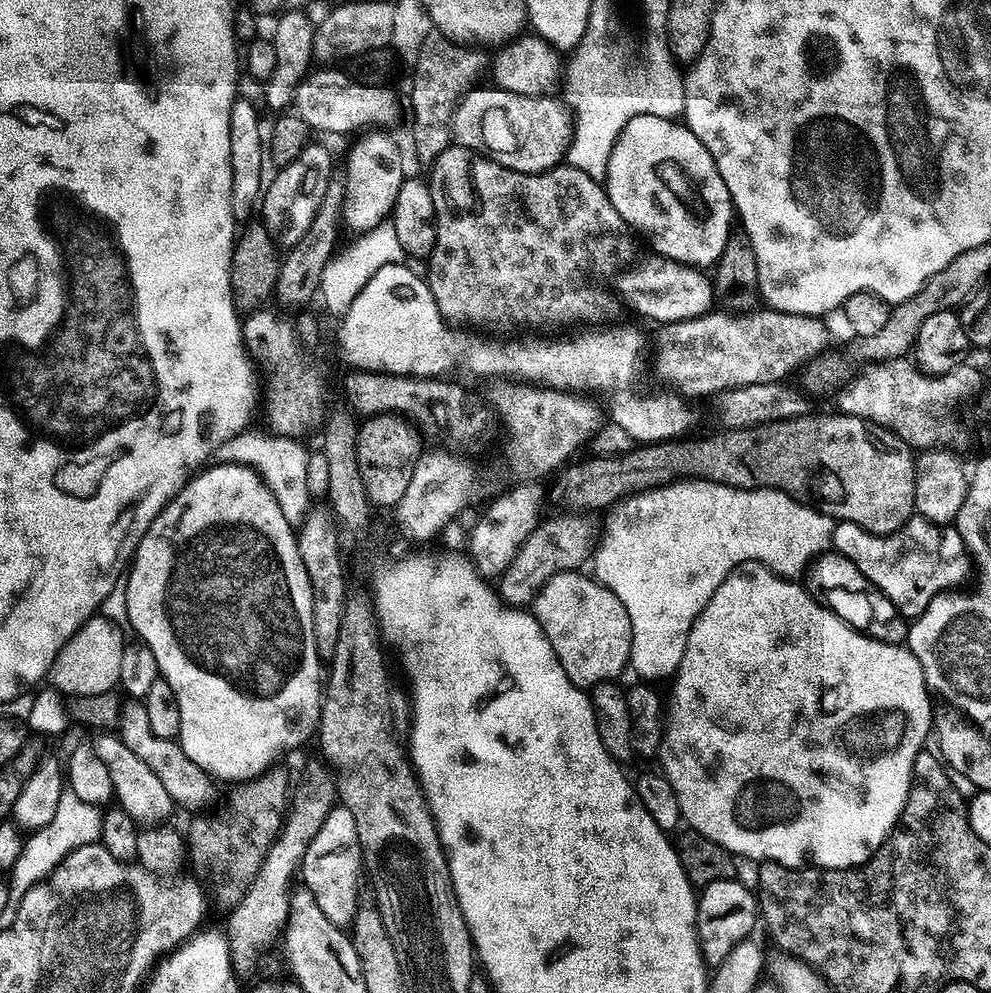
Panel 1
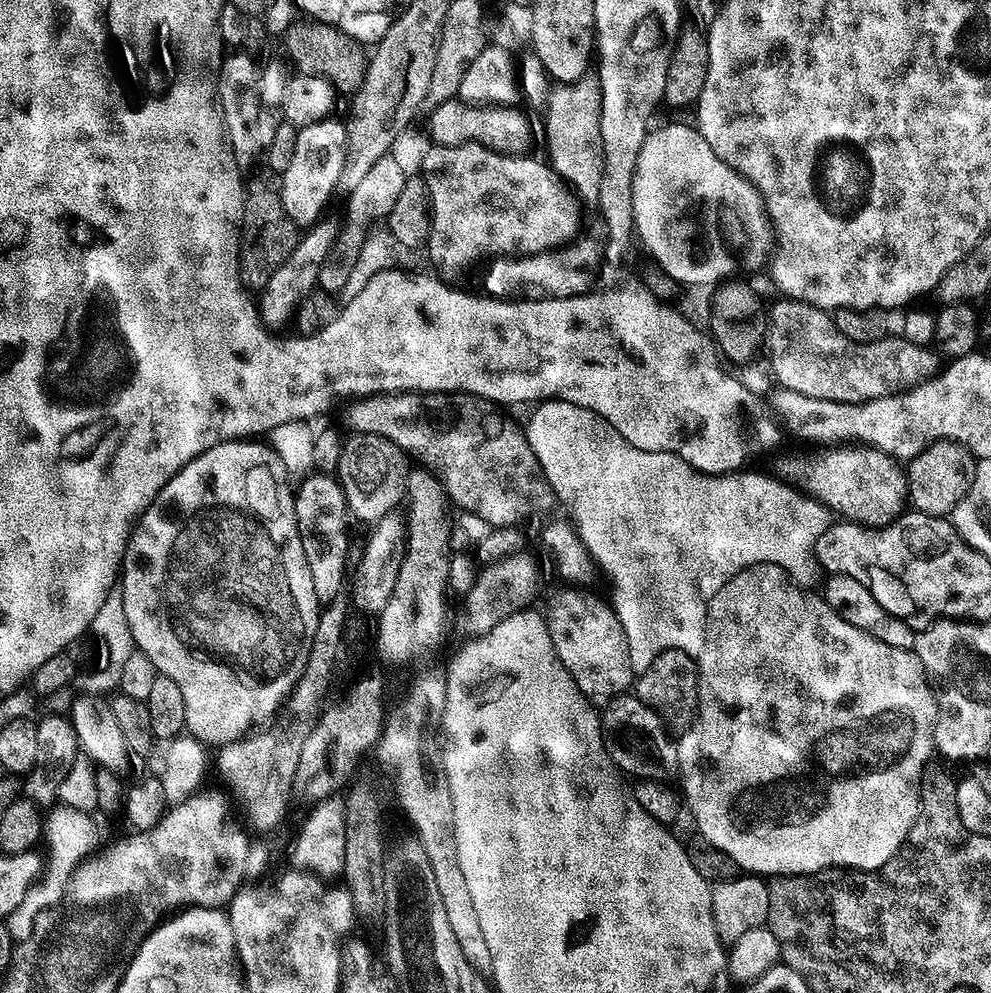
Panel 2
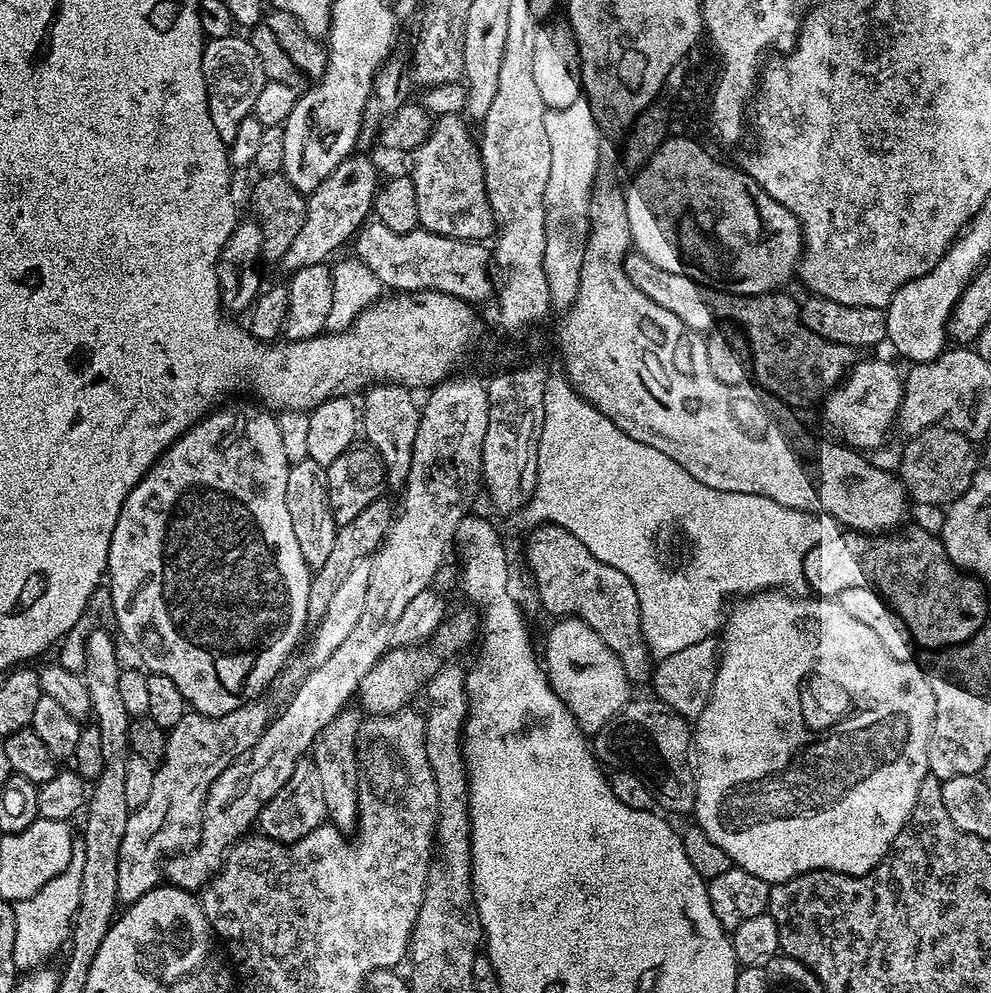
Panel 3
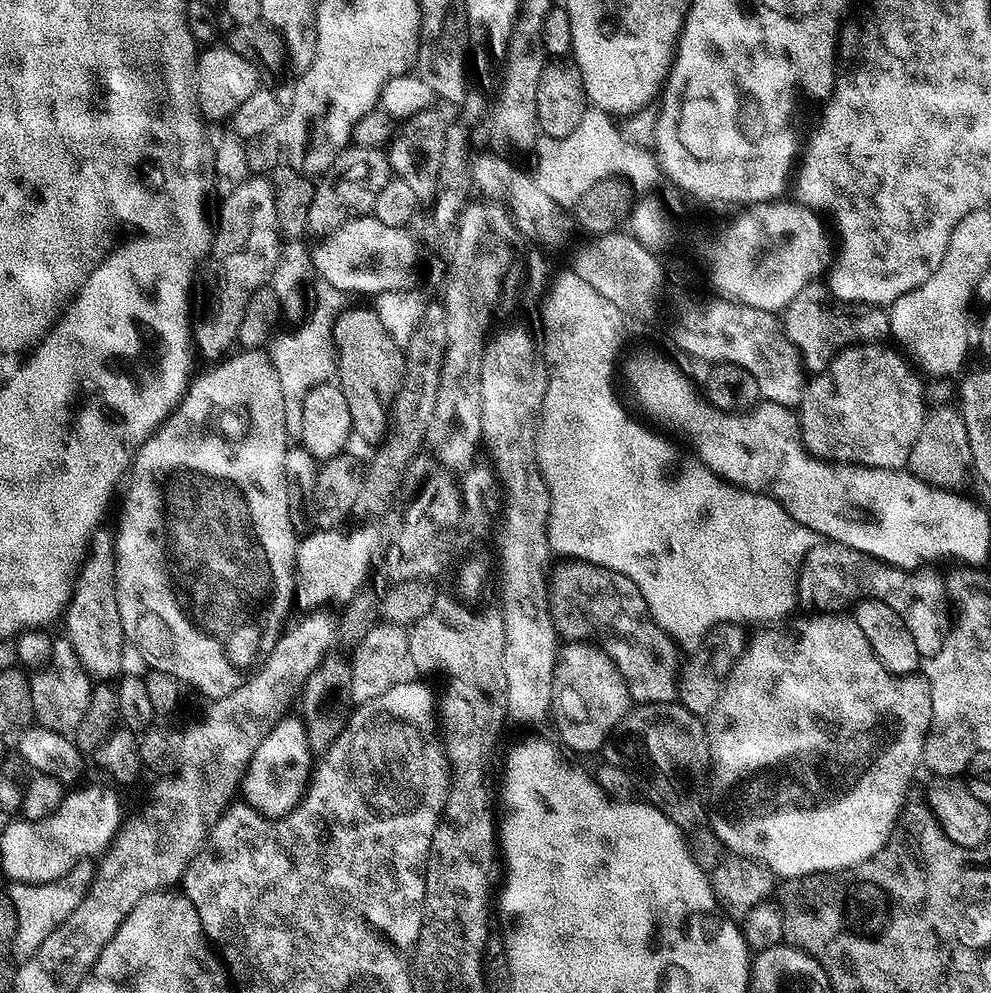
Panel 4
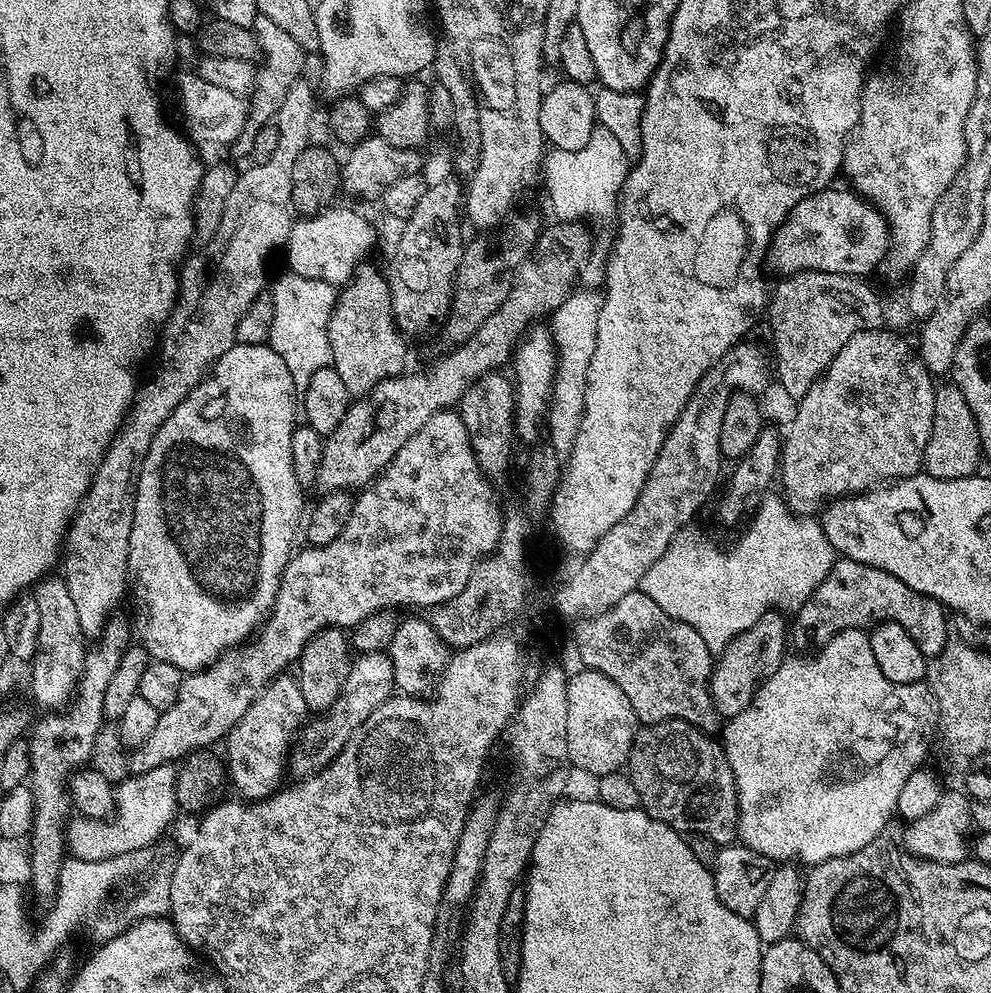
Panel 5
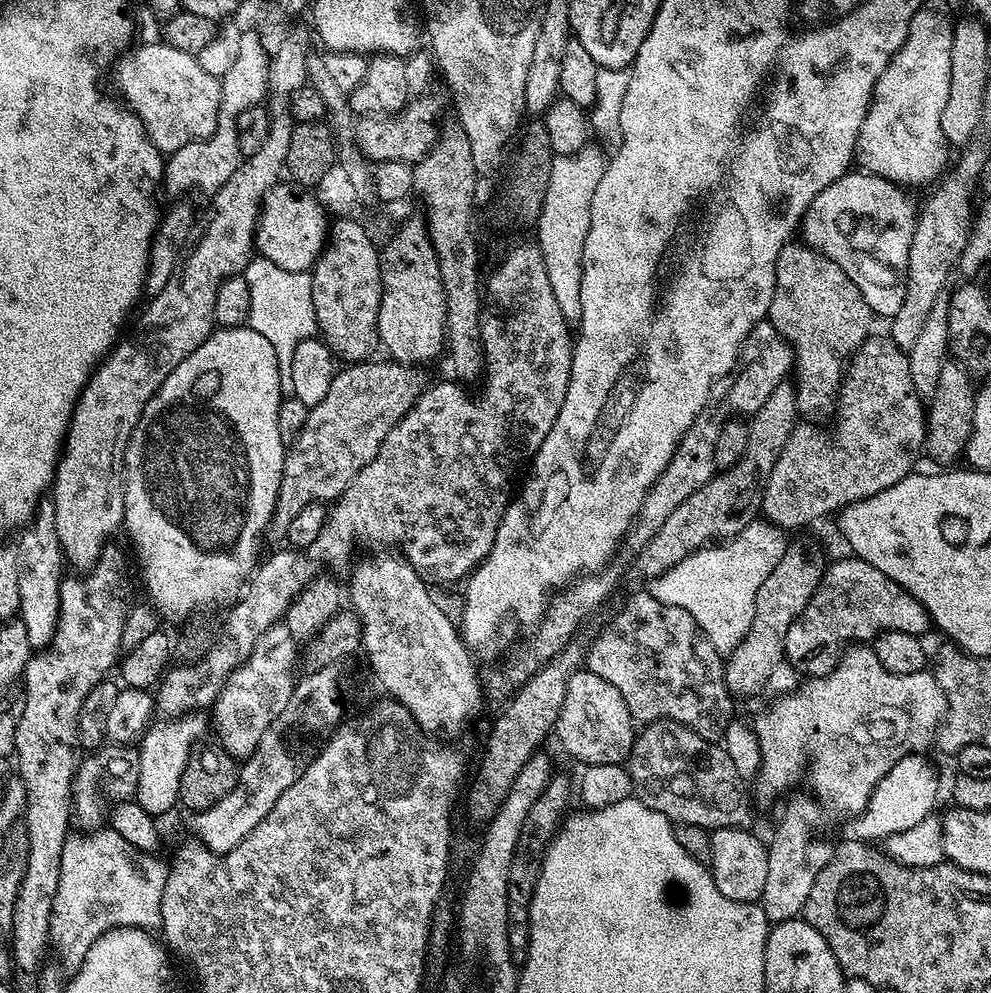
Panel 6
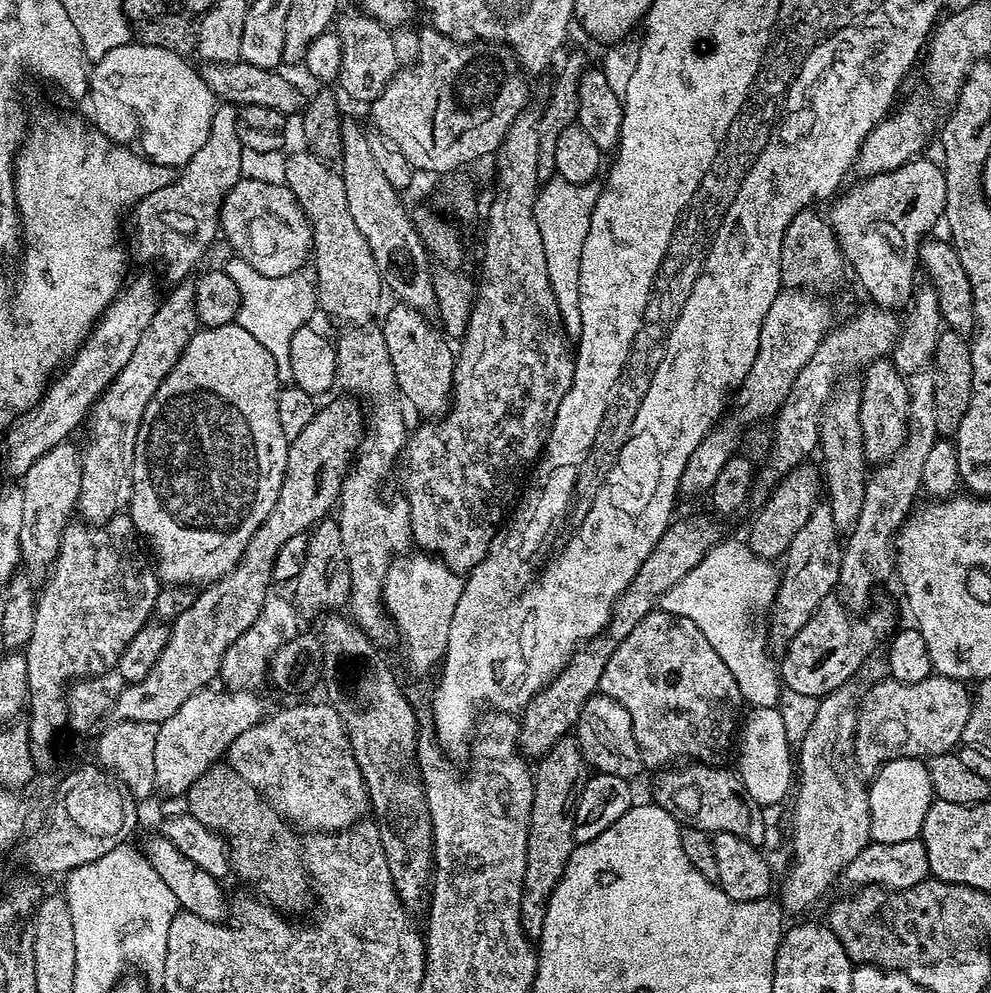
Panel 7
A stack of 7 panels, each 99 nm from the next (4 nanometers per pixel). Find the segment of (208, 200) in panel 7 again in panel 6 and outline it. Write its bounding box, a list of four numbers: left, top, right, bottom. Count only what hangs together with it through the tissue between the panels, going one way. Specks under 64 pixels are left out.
[162,30,270,198]

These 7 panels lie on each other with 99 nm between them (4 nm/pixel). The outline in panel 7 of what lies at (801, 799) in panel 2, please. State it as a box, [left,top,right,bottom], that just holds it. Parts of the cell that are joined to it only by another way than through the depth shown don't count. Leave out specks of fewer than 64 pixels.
[854,674,973,777]

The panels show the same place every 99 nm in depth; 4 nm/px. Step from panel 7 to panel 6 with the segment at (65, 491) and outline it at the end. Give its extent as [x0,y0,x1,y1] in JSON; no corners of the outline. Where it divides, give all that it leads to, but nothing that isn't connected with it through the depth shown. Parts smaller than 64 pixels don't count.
[18,500,66,650]

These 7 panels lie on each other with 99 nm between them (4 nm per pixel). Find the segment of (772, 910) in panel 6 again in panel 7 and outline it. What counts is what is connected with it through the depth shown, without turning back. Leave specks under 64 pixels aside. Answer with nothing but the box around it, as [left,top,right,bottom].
[778,682,871,913]

